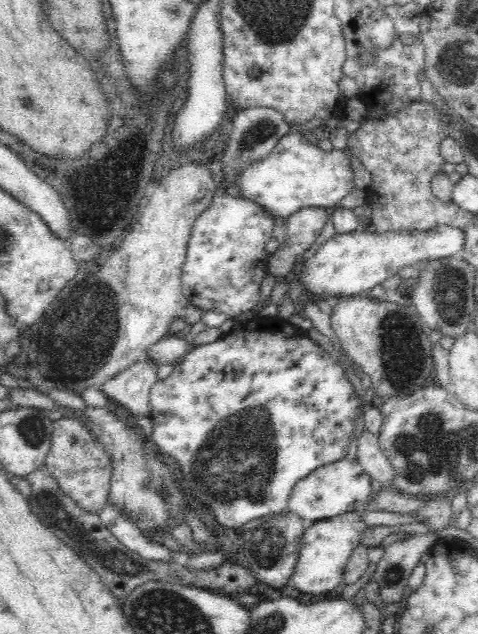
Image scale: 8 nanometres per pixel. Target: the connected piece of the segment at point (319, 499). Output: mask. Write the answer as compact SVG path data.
M344 453L340 459L316 467L304 479L294 484L287 511L295 513L305 522L314 522L358 510L370 500L372 481L357 458L350 458Z

